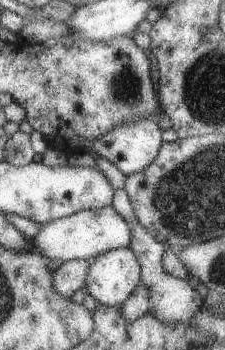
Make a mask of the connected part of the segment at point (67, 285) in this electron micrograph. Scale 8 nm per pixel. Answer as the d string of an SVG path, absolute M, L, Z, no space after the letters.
M73 259L58 268L55 273L55 284L63 296L73 299L79 290L85 288L93 261L93 259Z

